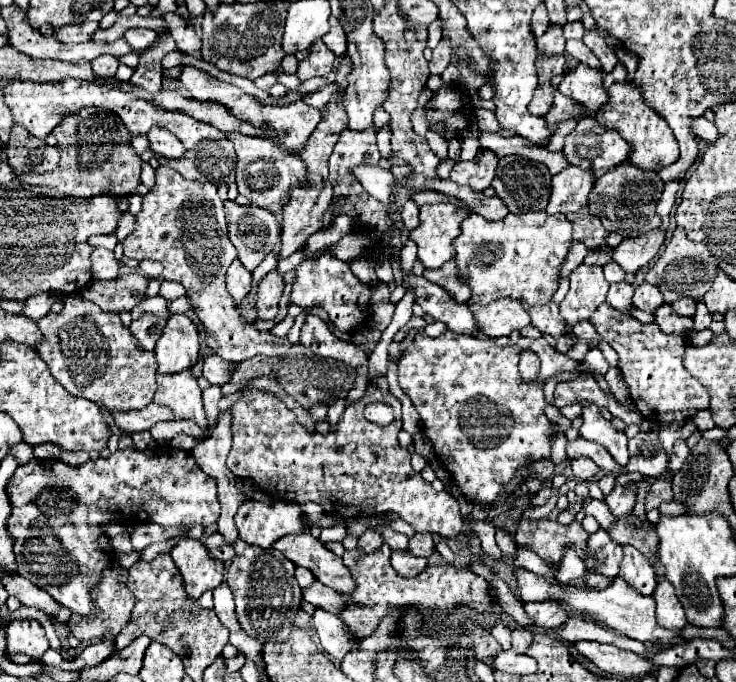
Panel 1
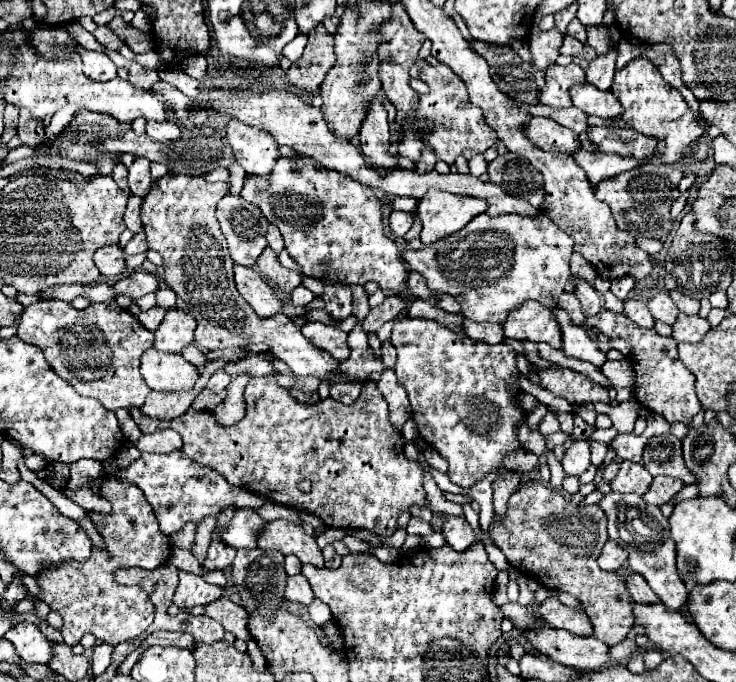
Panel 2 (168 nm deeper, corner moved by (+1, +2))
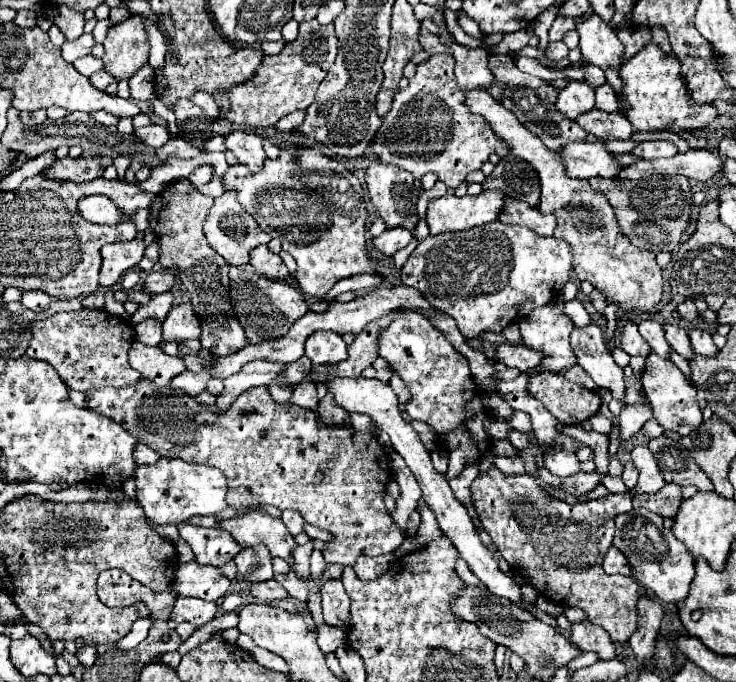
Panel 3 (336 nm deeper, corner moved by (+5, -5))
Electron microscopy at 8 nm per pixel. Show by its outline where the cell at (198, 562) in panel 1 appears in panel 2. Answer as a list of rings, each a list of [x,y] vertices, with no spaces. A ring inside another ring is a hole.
[[[180,570],[178,578],[180,578],[180,582],[178,582],[178,588],[174,594],[174,604],[182,610],[194,608],[200,604],[210,604],[212,600],[222,596],[222,588],[216,584],[204,582],[202,576]]]

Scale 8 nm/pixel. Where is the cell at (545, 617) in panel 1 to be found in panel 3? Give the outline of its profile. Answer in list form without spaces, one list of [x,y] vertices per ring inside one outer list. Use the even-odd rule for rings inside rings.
[[[590,621],[574,623],[570,635],[572,635],[572,643],[580,651],[594,651],[600,661],[616,659],[616,645],[602,627],[592,625]]]

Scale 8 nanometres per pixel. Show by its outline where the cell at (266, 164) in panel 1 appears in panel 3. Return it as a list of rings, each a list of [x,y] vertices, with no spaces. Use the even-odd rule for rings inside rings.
[[[234,131],[226,137],[226,147],[236,155],[238,163],[248,165],[252,171],[258,171],[264,163],[264,149],[262,149],[262,137],[254,133]]]

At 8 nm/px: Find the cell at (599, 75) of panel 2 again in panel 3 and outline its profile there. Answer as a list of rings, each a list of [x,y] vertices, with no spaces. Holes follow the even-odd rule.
[[[606,83],[606,85],[600,85],[596,89],[596,109],[602,109],[606,113],[616,113],[620,111],[620,105],[618,105],[618,99],[616,99],[616,93],[614,89]]]

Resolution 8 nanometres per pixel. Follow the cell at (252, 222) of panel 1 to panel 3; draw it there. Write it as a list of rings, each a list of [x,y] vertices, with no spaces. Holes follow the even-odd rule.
[[[224,193],[222,197],[214,199],[214,205],[204,221],[204,235],[210,243],[210,247],[222,255],[226,259],[228,265],[236,265],[242,267],[248,263],[250,259],[250,251],[262,243],[270,243],[270,235],[264,233],[258,223],[240,207],[240,203],[236,201],[234,193]]]

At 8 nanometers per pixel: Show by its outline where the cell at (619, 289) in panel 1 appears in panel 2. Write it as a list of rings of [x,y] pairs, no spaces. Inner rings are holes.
[[[624,300],[624,314],[638,326],[642,328],[652,328],[654,326],[654,318],[650,314],[650,310],[646,308],[644,302],[640,300]]]

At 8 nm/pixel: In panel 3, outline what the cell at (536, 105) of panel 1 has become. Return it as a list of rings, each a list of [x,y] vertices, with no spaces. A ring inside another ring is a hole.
[[[570,81],[568,87],[560,91],[556,109],[570,119],[576,119],[578,115],[586,111],[592,111],[594,109],[594,89],[588,83]]]

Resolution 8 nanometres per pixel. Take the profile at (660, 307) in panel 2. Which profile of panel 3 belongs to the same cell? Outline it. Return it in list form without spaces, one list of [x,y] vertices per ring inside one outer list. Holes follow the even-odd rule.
[[[664,325],[664,333],[666,333],[666,339],[668,339],[670,347],[678,355],[682,355],[686,361],[690,361],[694,357],[694,351],[692,351],[692,345],[690,345],[688,333],[684,329],[680,329],[678,325]]]

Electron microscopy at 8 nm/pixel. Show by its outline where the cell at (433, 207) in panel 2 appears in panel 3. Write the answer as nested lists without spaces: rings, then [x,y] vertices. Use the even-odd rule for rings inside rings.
[[[482,191],[474,197],[456,197],[454,193],[436,197],[430,201],[426,213],[430,235],[438,235],[444,231],[462,231],[476,225],[492,223],[504,209],[504,199],[504,191]]]

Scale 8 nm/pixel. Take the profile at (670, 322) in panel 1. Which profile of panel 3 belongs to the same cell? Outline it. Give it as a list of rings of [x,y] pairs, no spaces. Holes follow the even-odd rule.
[[[694,329],[694,331],[690,331],[690,341],[692,341],[694,353],[698,353],[698,355],[712,357],[712,355],[716,355],[716,353],[720,351],[720,349],[714,345],[712,335],[710,335],[708,331],[702,331],[702,329]]]

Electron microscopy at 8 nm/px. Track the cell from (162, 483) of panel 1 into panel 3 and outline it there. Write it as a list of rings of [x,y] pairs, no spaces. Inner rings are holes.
[[[158,459],[154,465],[138,465],[136,467],[136,499],[144,507],[146,517],[156,525],[176,525],[180,521],[188,521],[194,515],[214,515],[216,511],[226,509],[226,477],[220,475],[218,469],[186,463],[180,459]]]

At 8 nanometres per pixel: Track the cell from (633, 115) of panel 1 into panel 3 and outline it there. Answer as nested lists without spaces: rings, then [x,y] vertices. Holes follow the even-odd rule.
[[[648,43],[640,53],[630,57],[620,67],[620,77],[624,81],[624,95],[630,107],[626,109],[626,117],[636,131],[652,131],[652,129],[668,129],[668,127],[684,127],[688,131],[702,129],[718,117],[718,111],[712,103],[696,103],[688,87],[680,75],[680,63],[674,53],[664,53],[658,43]]]

